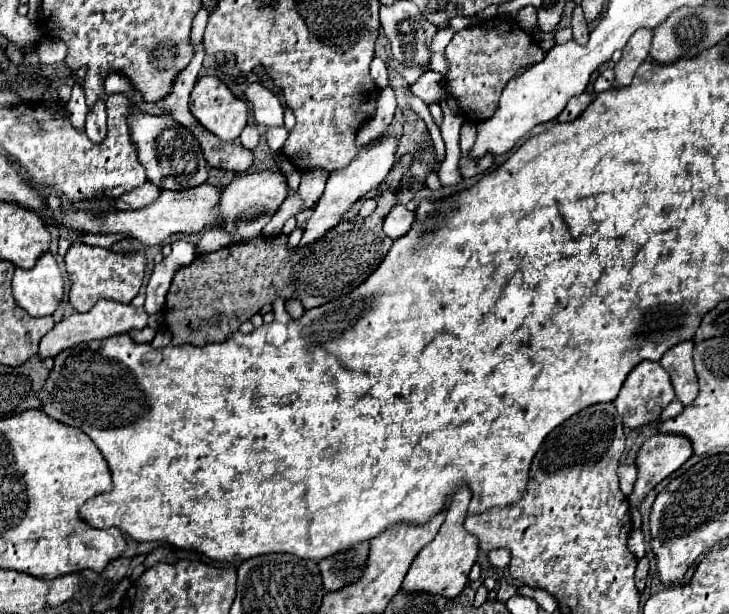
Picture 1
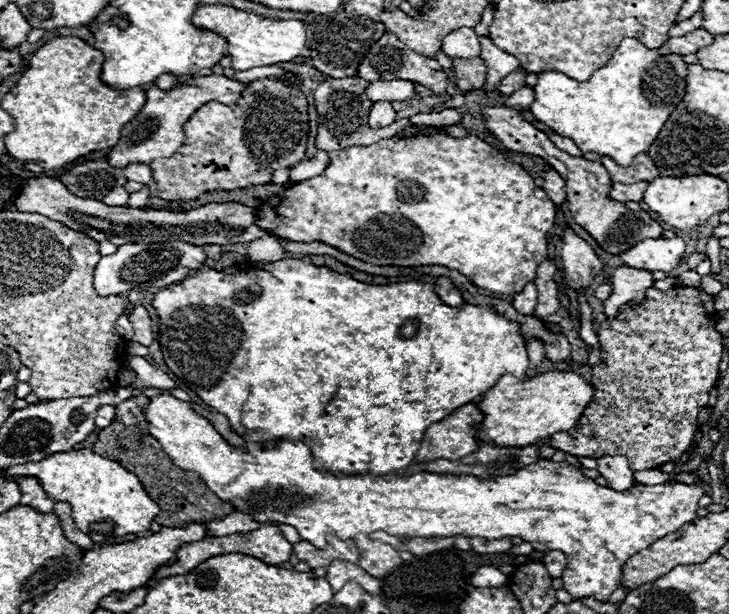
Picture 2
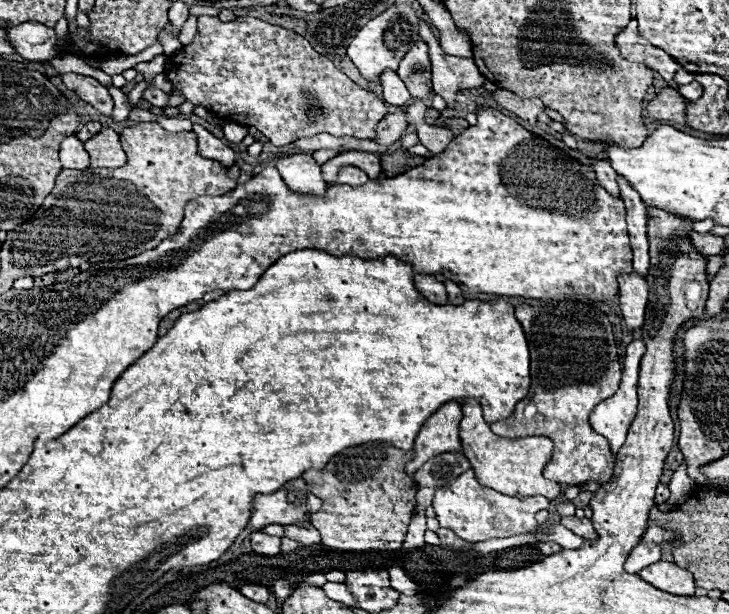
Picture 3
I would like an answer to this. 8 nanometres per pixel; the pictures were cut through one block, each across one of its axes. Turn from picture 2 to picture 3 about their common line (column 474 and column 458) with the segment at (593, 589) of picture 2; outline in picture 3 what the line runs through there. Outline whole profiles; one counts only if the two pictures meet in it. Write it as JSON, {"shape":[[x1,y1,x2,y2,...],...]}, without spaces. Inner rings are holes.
{"shape":[[468,470,460,474,450,486,438,488,432,506,436,510,436,518,442,528,452,530,466,542,484,542,488,538,508,538,524,532,534,532,538,528,534,514,538,510,548,509,550,501,544,496,518,498,500,494,488,486,482,486,476,480,474,470]]}

